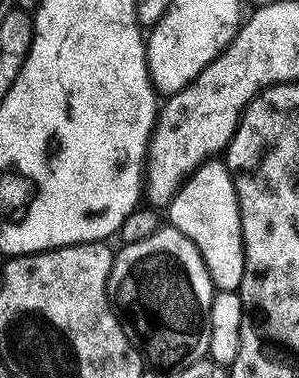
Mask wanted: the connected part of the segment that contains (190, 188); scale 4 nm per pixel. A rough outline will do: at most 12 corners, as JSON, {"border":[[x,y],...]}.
{"border":[[205,160],[167,215],[211,264],[214,287],[241,289],[245,240],[238,186]]}

